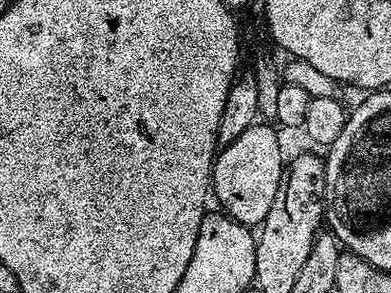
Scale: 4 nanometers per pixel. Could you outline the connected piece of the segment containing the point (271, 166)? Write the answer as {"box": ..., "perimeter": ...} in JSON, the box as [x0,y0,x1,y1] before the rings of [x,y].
{"box":[212,124,284,227],"perimeter":[[[256,124],[248,132],[240,132],[232,144],[217,151],[212,171],[212,194],[222,201],[221,209],[237,222],[257,227],[268,216],[272,200],[282,187],[284,161],[280,154],[277,129],[270,124]]]}

